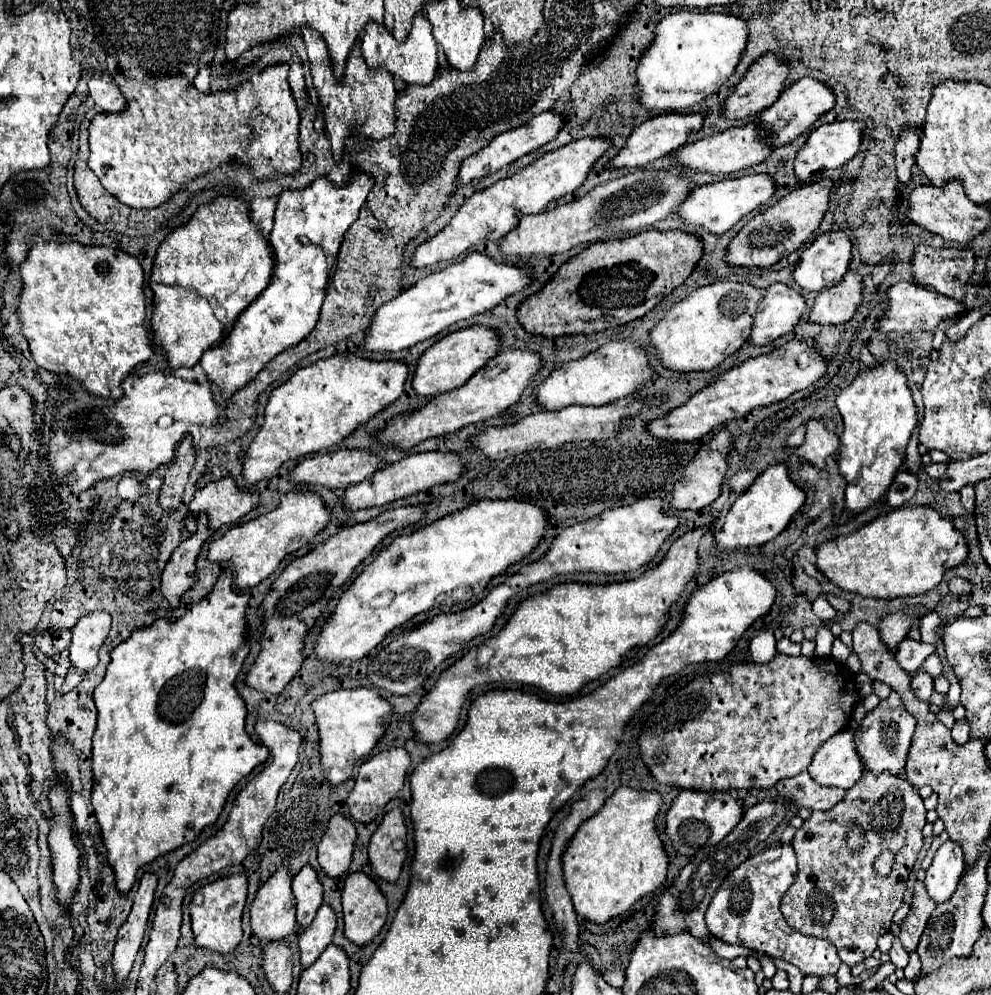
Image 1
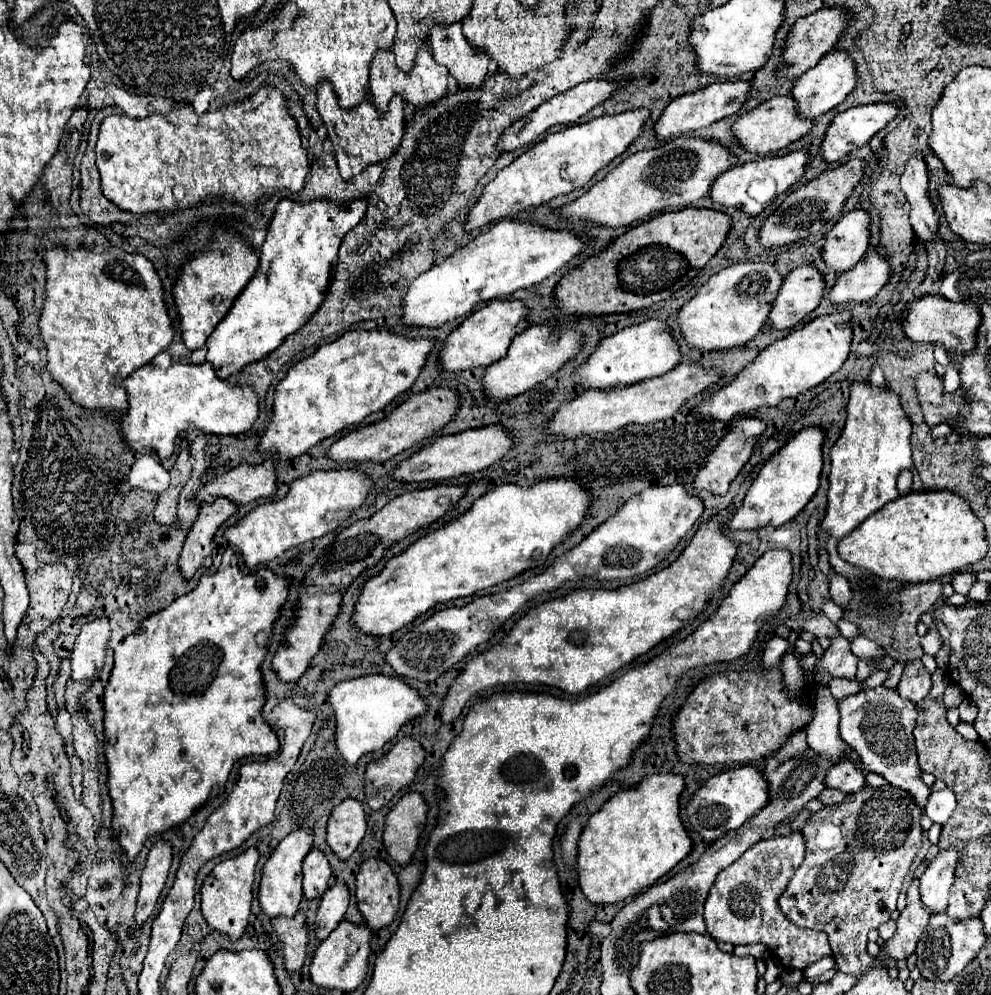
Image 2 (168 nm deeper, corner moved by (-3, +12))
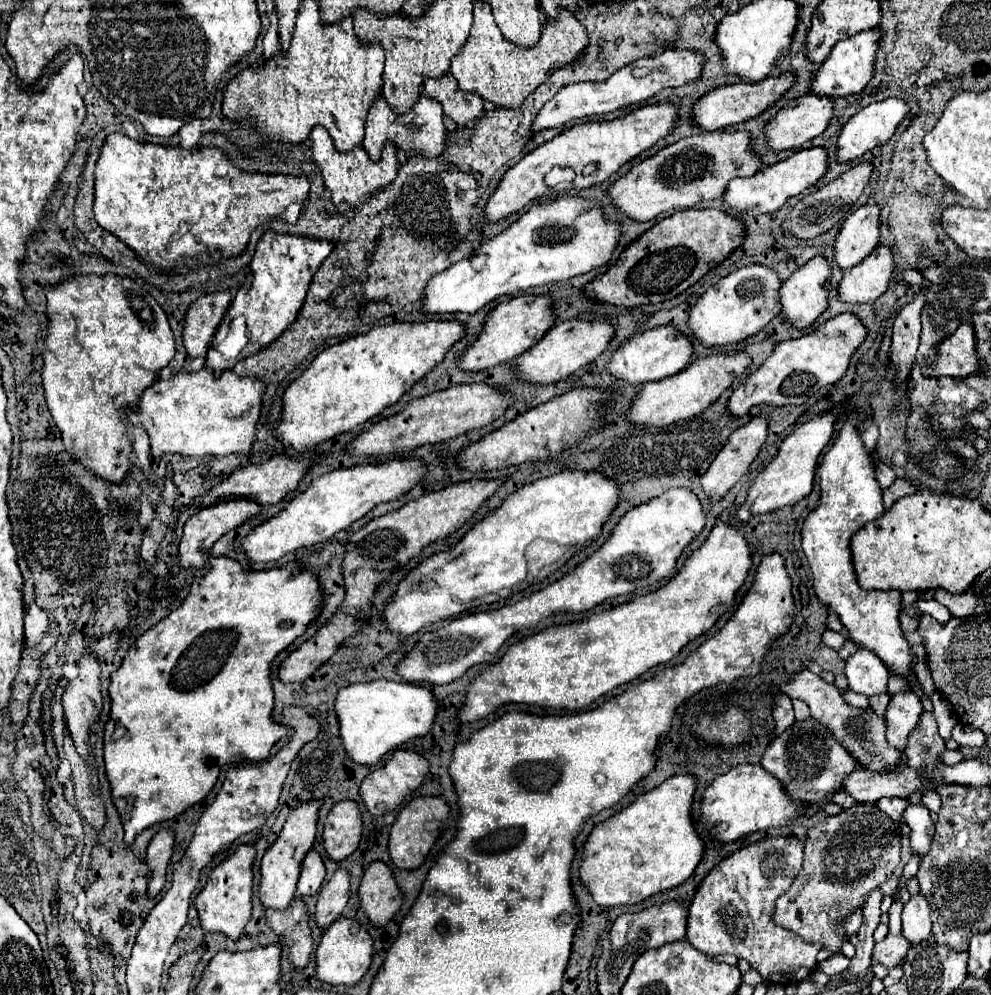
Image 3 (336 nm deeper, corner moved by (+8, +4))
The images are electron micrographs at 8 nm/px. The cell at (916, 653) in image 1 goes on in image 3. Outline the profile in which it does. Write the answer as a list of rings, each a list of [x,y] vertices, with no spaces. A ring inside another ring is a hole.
[[[884,692],[884,694],[874,694],[874,696],[870,696],[870,706],[876,710],[878,716],[884,716],[888,702],[890,702],[890,694],[886,694],[886,692]]]

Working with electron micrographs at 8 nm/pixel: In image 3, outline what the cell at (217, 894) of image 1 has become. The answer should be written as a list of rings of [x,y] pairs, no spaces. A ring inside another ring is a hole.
[[[252,844],[240,846],[228,860],[220,862],[216,868],[210,870],[206,886],[200,890],[200,894],[194,900],[194,906],[198,910],[200,924],[206,932],[222,932],[232,940],[238,940],[244,932],[244,926],[250,920],[252,910],[252,862],[254,862],[256,850]]]

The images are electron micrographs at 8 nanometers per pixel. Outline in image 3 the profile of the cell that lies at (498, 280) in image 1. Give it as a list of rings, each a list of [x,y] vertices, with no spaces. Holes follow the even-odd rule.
[[[558,194],[558,200],[550,204],[532,206],[498,236],[484,242],[470,258],[432,276],[420,300],[422,312],[474,314],[500,296],[580,276],[610,260],[620,234],[620,226],[606,220],[596,204],[570,194]]]

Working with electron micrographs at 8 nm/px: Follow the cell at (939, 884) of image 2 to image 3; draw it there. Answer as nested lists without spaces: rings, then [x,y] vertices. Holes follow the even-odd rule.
[[[924,894],[910,896],[908,904],[904,906],[902,932],[912,944],[918,944],[930,936],[932,920],[930,920],[930,908],[928,902],[924,900]]]

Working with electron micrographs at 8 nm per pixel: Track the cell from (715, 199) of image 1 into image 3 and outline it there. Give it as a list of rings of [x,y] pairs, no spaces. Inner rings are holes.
[[[820,146],[804,148],[804,150],[794,152],[790,158],[786,158],[782,162],[760,168],[750,178],[734,178],[728,184],[722,200],[734,212],[752,212],[752,216],[774,214],[790,196],[796,196],[796,194],[804,192],[808,186],[816,184],[824,176],[826,168],[828,168],[828,158],[826,158],[824,148],[820,148]]]

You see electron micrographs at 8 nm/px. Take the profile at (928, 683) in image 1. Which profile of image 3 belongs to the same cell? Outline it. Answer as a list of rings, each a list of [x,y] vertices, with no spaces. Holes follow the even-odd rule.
[[[912,688],[894,694],[886,708],[888,742],[898,750],[904,750],[906,738],[916,728],[920,714],[922,714],[922,704],[920,704],[920,698],[912,692]]]

